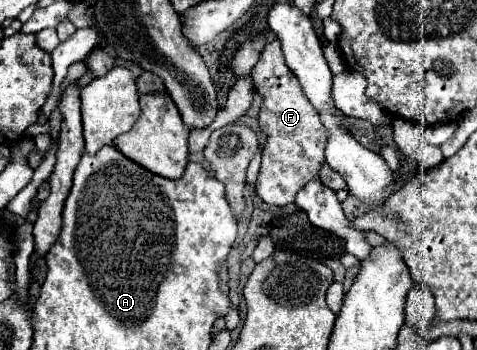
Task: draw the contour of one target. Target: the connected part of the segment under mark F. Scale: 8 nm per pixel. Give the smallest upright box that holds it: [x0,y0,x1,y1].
[251,37,327,205]

